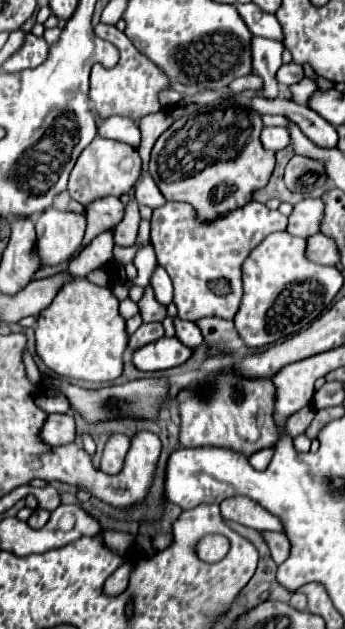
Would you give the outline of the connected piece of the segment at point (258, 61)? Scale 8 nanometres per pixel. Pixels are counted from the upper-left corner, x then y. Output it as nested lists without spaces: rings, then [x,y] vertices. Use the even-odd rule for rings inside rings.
[[[254,37],[252,39],[252,59],[254,59],[254,71],[262,77],[263,97],[276,99],[278,81],[276,81],[276,71],[282,65],[282,51],[284,45],[274,39],[262,39]]]

